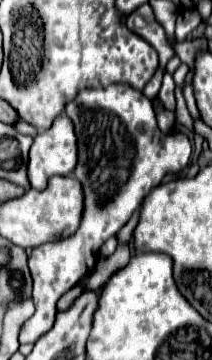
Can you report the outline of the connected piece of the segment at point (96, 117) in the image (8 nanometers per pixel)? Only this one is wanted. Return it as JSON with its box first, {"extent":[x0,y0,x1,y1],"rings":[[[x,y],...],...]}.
{"extent":[19,85,193,343],"rings":[[[113,85],[107,89],[83,89],[67,107],[65,115],[73,121],[79,141],[79,163],[73,175],[85,191],[85,211],[77,233],[57,243],[45,243],[33,249],[29,269],[33,277],[35,315],[25,321],[19,343],[35,343],[51,329],[57,313],[57,301],[73,285],[77,285],[89,269],[95,267],[101,245],[113,237],[167,173],[187,167],[193,147],[185,133],[163,135],[157,127],[151,99],[129,85]]]}

